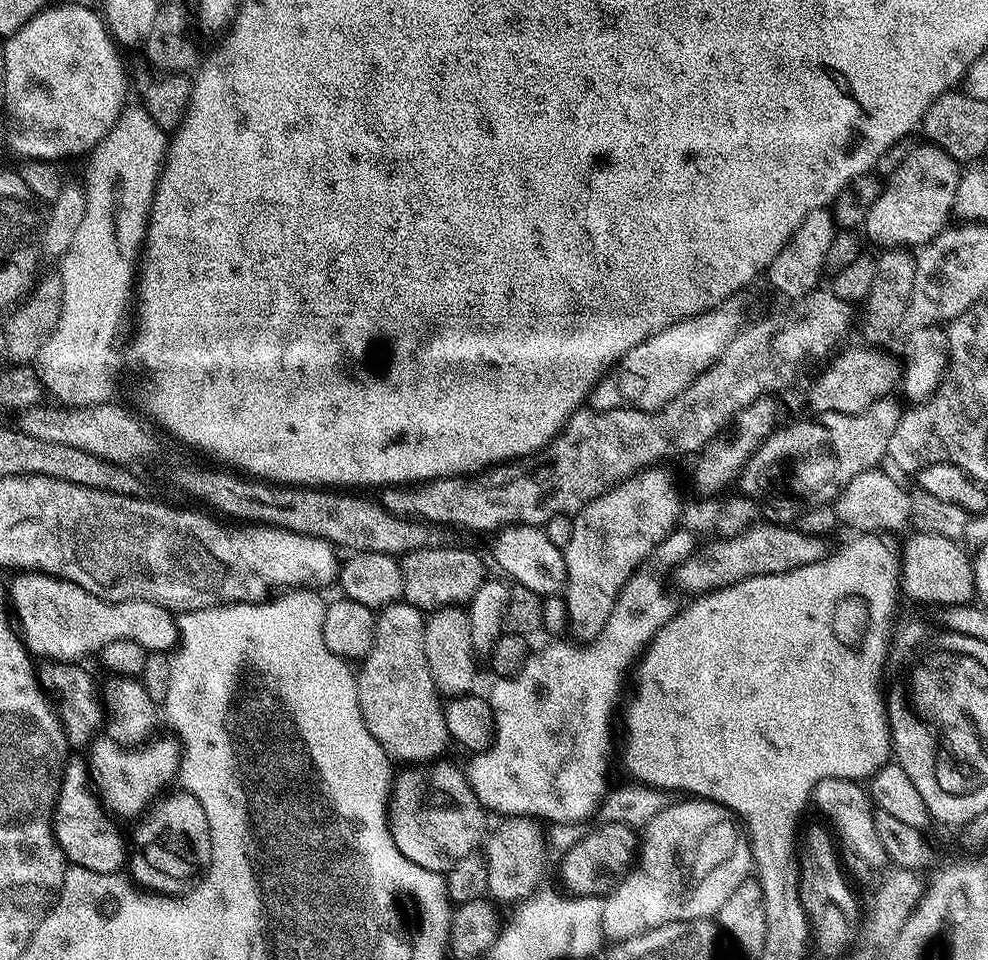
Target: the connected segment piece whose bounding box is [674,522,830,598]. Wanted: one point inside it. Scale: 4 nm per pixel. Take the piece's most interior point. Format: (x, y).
(766, 548)

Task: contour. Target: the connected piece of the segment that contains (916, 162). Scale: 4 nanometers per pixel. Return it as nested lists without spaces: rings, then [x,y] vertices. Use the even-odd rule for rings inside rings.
[[[924,142],[921,148],[910,149],[904,161],[893,170],[892,177],[881,187],[878,202],[870,206],[870,214],[866,214],[862,225],[863,235],[868,235],[876,244],[884,244],[880,246],[923,246],[930,243],[938,233],[944,231],[949,223],[948,215],[953,215],[961,171],[961,165],[953,156],[931,142]]]

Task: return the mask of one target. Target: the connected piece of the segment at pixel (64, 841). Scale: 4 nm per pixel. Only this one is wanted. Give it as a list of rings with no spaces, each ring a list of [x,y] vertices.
[[[80,754],[69,755],[68,762],[64,765],[64,777],[60,783],[54,813],[56,840],[64,852],[65,861],[69,865],[77,864],[98,874],[120,872],[123,864],[125,867],[126,856],[124,860],[124,836],[115,822],[117,823],[94,791],[85,757]]]

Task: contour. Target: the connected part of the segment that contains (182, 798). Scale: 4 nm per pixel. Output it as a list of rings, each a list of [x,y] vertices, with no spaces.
[[[175,791],[153,800],[147,811],[139,817],[140,825],[136,828],[136,844],[142,851],[161,852],[164,855],[136,856],[130,860],[131,879],[152,894],[183,893],[208,867],[212,857],[210,826],[206,822],[206,810],[202,810],[202,802],[198,802],[194,794]]]

